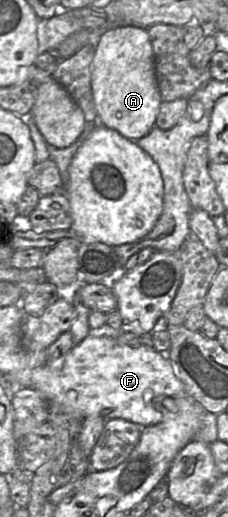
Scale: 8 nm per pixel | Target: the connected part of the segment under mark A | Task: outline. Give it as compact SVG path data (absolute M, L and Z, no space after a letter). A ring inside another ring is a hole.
M120 26L103 33L91 64L91 88L97 121L101 125L133 141L143 138L152 130L162 99L147 29Z

